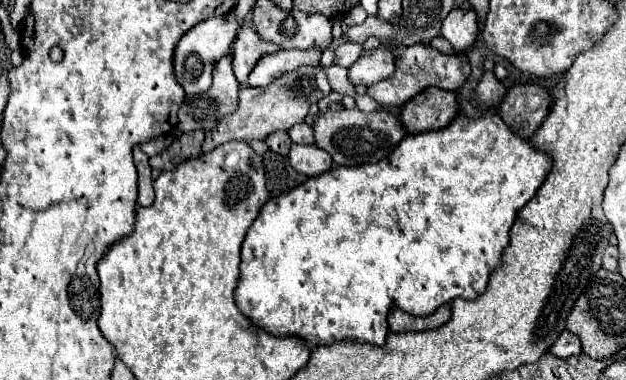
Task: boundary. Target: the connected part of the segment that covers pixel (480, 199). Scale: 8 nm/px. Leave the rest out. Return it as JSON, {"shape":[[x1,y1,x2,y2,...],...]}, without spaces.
{"shape":[[483,72,477,88,475,98,479,102,479,118,467,118,463,112,457,114,445,128,421,132,421,134,407,134,395,150,387,156,387,160,379,160,375,164,363,164,363,166,335,166,329,172,309,178,301,186,293,188,291,192,271,198,263,210,259,212,257,220,247,230,243,248,241,248,241,278,239,286,235,290,235,302,239,310,253,318,253,322,259,328,265,328,271,334,279,336,299,336,313,344,333,344,337,340,359,340,359,342,371,342,371,344,383,344,387,336,387,312,395,306,401,310,407,310,413,316,427,316,435,312,439,306,463,298,473,300,481,296,487,288,487,282,491,278,491,272,501,266,503,250,509,244,509,230,517,218,517,212,537,194,539,186,547,178,553,160,547,152,539,150,529,142,529,138,521,138,519,134,513,134,509,126,505,126,505,120,501,114,497,114,497,102,505,96,505,86,495,78,493,72]]}

